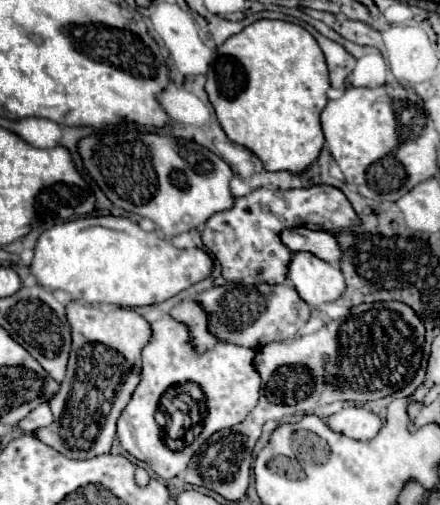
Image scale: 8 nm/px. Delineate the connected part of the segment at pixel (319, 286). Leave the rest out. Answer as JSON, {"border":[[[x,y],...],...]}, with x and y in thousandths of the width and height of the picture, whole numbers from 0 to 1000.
{"border":[[[680,497],[661,501],[652,525],[652,552],[666,560],[666,572],[702,604],[734,604],[761,596],[780,572],[780,541],[766,521],[743,521],[711,501]]]}

